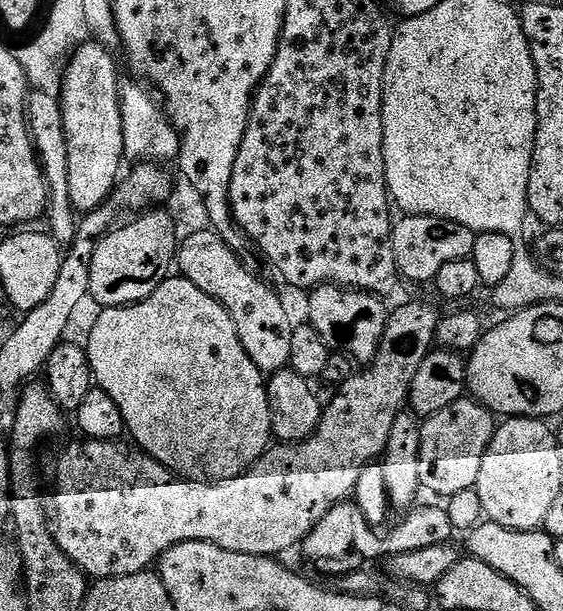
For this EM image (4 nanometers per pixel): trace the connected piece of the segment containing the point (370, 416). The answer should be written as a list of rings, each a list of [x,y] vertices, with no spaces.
[[[417,302],[411,303],[410,306],[401,306],[397,311],[394,309],[389,316],[389,326],[383,332],[383,340],[379,344],[379,352],[376,358],[362,369],[365,370],[362,374],[361,371],[355,372],[349,379],[336,387],[337,395],[335,400],[331,400],[331,404],[322,409],[321,422],[317,426],[316,432],[305,442],[274,445],[266,450],[265,455],[250,470],[235,476],[231,480],[214,483],[207,481],[194,482],[187,478],[175,476],[172,470],[168,470],[165,466],[160,466],[150,454],[146,454],[140,449],[121,450],[122,443],[120,441],[90,442],[88,440],[80,440],[81,442],[73,442],[70,446],[63,447],[61,455],[57,458],[57,463],[53,466],[53,474],[57,477],[57,487],[54,488],[53,495],[50,498],[48,495],[47,498],[49,527],[55,536],[55,544],[59,544],[59,548],[63,548],[63,552],[67,552],[69,559],[93,580],[144,574],[152,567],[149,566],[152,562],[154,565],[168,550],[184,542],[210,542],[227,552],[239,552],[240,554],[285,556],[281,554],[287,553],[292,546],[297,548],[302,545],[308,534],[327,516],[333,506],[352,499],[355,492],[355,484],[359,484],[359,476],[363,472],[363,468],[374,465],[384,455],[387,448],[387,440],[391,436],[391,424],[395,424],[397,417],[406,409],[409,400],[409,389],[415,380],[415,372],[419,372],[419,364],[434,349],[438,317],[438,311],[433,311],[429,306],[420,306]]]

